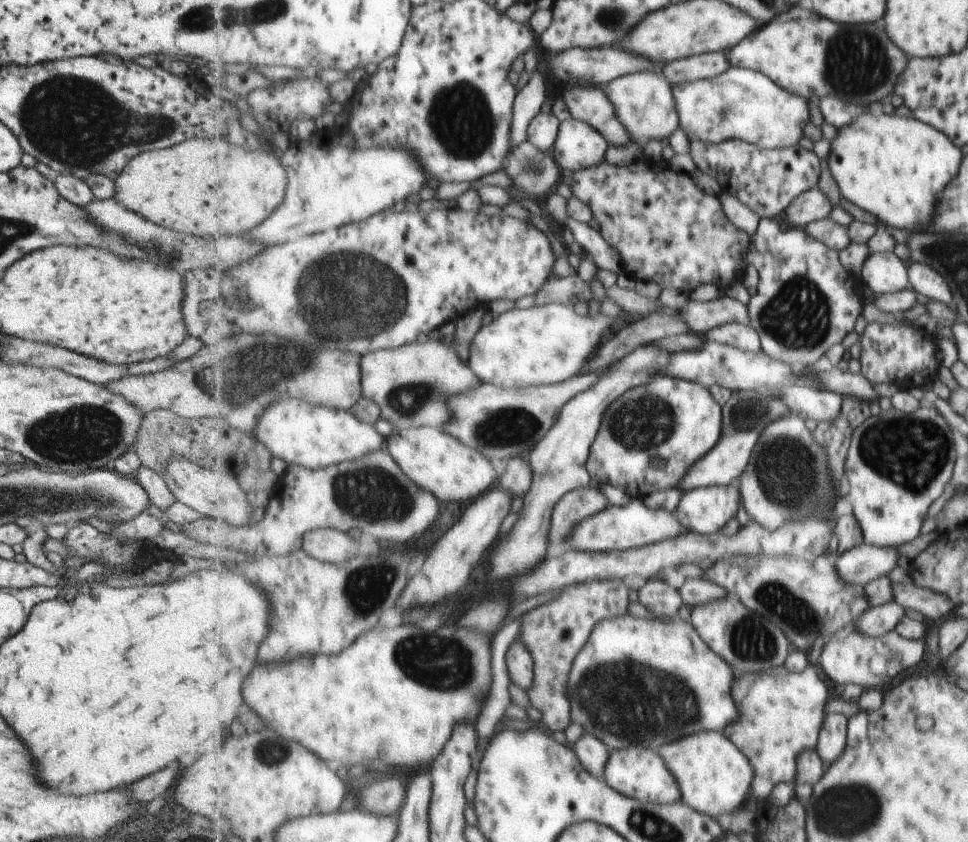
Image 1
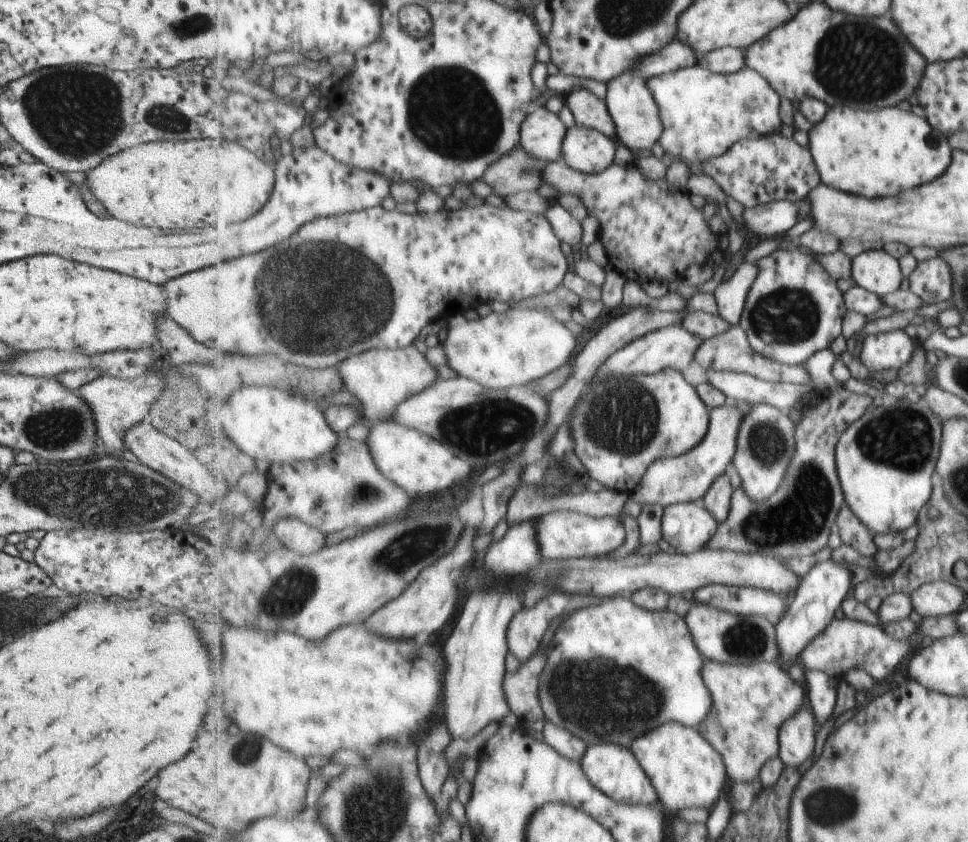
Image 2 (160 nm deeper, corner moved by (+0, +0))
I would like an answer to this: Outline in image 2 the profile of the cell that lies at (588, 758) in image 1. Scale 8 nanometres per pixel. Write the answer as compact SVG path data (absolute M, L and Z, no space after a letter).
M551 723L544 725L542 736L549 746L577 762L580 762L580 758L589 746L586 743L586 739L580 739L576 734L571 734L570 730L565 730L565 728Z

